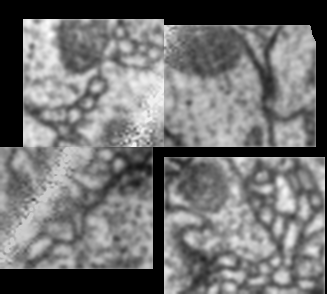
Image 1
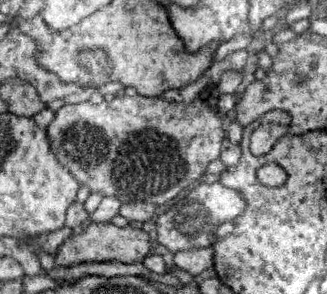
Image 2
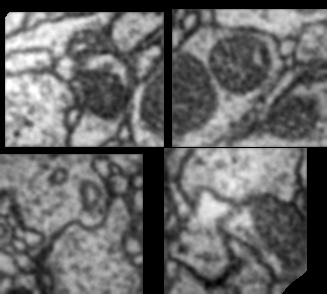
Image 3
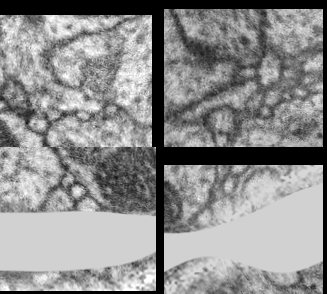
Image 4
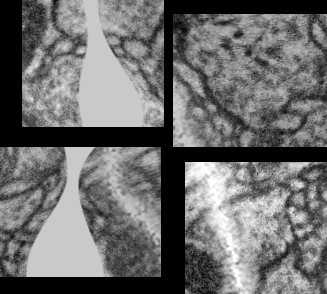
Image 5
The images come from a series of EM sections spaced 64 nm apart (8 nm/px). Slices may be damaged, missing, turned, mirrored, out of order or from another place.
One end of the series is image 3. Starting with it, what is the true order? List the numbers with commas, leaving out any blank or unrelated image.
3, 2, 4, 5, 1

